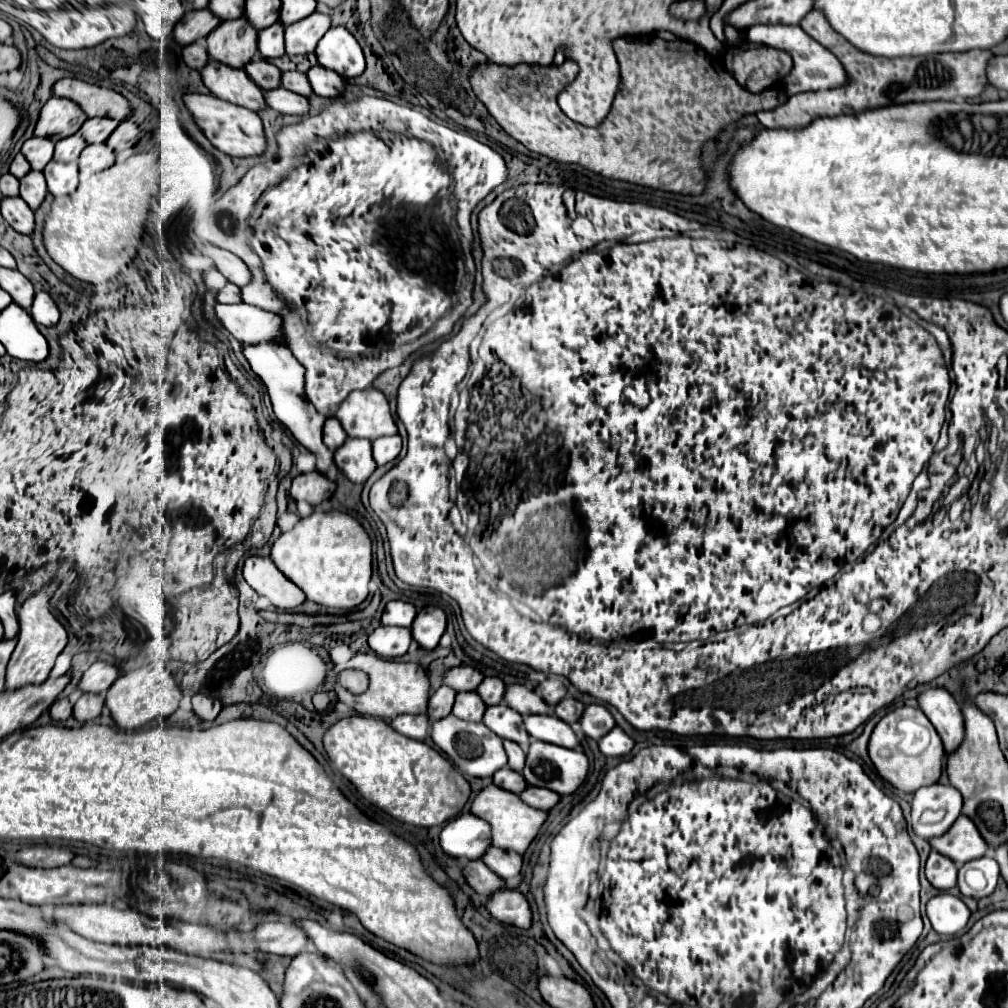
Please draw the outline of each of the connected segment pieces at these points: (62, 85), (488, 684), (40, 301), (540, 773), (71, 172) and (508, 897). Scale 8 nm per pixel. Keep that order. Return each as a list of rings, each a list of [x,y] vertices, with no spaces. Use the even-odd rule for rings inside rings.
[[[60,79],[54,85],[54,95],[72,99],[88,117],[110,117],[124,121],[132,111],[132,105],[124,95],[80,79]]]
[[[486,677],[476,691],[480,693],[480,697],[484,699],[486,705],[498,705],[504,699],[506,685],[500,677]]]
[[[46,291],[36,293],[30,313],[38,325],[56,325],[60,319],[60,309]]]
[[[534,739],[522,775],[528,785],[552,789],[558,795],[570,795],[588,775],[588,757],[578,749],[564,749]]]
[[[78,159],[70,161],[70,163],[50,161],[44,169],[44,175],[46,175],[48,189],[52,195],[56,195],[56,197],[70,195],[79,183]]]
[[[502,889],[494,893],[488,903],[488,911],[502,923],[514,925],[520,929],[530,929],[532,927],[532,911],[526,895],[514,889]]]

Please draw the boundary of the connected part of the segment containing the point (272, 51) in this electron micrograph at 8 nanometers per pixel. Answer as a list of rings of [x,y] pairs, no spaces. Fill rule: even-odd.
[[[276,21],[268,29],[258,33],[258,51],[262,57],[282,57],[284,55],[284,25]]]

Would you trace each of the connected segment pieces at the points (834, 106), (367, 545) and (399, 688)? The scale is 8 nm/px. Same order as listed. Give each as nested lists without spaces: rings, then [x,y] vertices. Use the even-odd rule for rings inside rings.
[[[810,11],[800,27],[816,39],[820,45],[830,49],[838,61],[844,65],[850,81],[844,87],[828,89],[828,91],[814,91],[814,93],[796,93],[792,95],[784,105],[772,109],[772,111],[760,111],[756,117],[760,123],[768,129],[786,127],[786,129],[798,129],[810,125],[814,119],[820,117],[838,117],[838,115],[852,115],[858,111],[868,111],[874,107],[884,105],[902,105],[902,103],[914,103],[914,101],[954,101],[956,97],[978,97],[988,87],[986,77],[986,65],[994,57],[988,49],[974,49],[966,53],[938,53],[934,55],[934,79],[932,79],[932,57],[930,55],[918,55],[918,57],[874,57],[866,55],[864,51],[858,51],[850,41],[842,39],[830,23],[826,23],[826,17],[822,11]]]
[[[318,511],[300,519],[294,529],[282,533],[274,541],[270,557],[278,569],[318,605],[348,611],[368,597],[368,583],[372,577],[372,541],[366,529],[348,513]]]
[[[358,653],[348,663],[346,669],[362,669],[370,677],[370,687],[362,695],[352,695],[350,703],[360,715],[370,715],[378,719],[394,719],[402,713],[426,713],[430,697],[430,679],[418,663],[388,661],[374,653]]]

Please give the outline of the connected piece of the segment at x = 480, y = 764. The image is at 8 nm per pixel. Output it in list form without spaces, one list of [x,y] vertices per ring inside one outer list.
[[[448,715],[446,719],[438,719],[430,725],[430,737],[434,745],[452,759],[452,763],[466,775],[474,777],[492,777],[494,771],[506,767],[506,751],[502,745],[502,737],[494,735],[490,729],[486,729],[484,723],[470,723],[462,721],[454,715]]]

